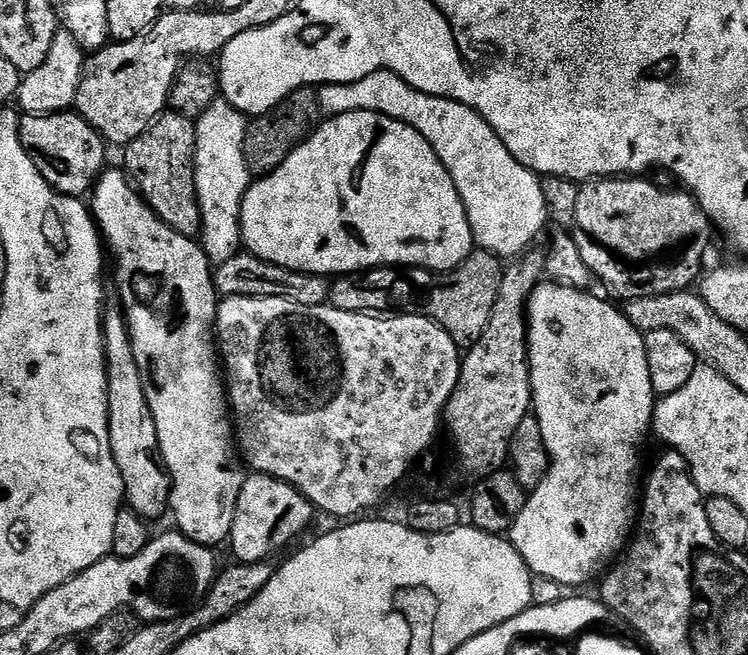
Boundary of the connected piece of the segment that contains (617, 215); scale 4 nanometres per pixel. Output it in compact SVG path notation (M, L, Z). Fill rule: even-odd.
M597 178L580 184L576 228L581 232L578 239L582 262L590 266L593 277L599 283L601 280L617 296L617 301L686 292L693 287L696 279L696 283L701 279L705 271L704 251L712 240L714 225L692 195L679 191L663 192L648 178Z

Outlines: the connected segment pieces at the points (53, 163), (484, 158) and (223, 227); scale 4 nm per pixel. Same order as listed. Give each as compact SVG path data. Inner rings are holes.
M75 110L55 112L49 116L21 115L20 141L26 154L30 154L30 162L38 166L42 178L46 178L52 189L63 196L87 197L106 170L104 159L109 151L106 141Z
M375 72L366 74L366 78L358 78L358 82L349 84L322 84L318 88L320 94L320 111L325 117L341 116L351 112L373 112L386 114L386 118L394 118L422 134L430 146L434 146L434 154L446 166L458 194L462 198L462 206L466 206L466 218L470 222L472 239L477 249L492 252L501 258L516 258L527 253L533 247L536 235L549 223L546 198L542 198L541 177L531 172L494 134L494 130L470 106L462 106L462 102L450 98L438 98L434 94L422 94L422 90L414 90L402 77L393 72Z
M218 98L196 121L196 189L202 214L202 244L213 265L241 251L240 211L248 192L250 173L244 157L244 135L249 121L243 112Z

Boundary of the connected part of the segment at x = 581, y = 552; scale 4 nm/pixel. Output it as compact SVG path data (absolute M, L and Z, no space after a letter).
M541 282L537 284L536 289L532 291L532 297L528 300L528 365L532 379L532 406L534 419L542 426L542 438L546 442L549 462L546 478L542 478L540 485L528 492L528 500L522 506L522 514L518 514L510 533L512 544L533 574L554 578L554 582L569 584L577 589L583 584L590 583L592 579L595 581L596 572L603 573L625 551L626 541L637 523L637 500L642 492L640 443L650 436L652 410L656 407L658 399L650 382L650 366L646 366L645 333L637 330L615 303L607 304L602 297L591 296L592 294L588 290Z

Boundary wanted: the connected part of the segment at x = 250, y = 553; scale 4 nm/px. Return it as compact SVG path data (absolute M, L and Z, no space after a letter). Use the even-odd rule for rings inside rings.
M265 473L245 475L244 485L238 494L238 506L234 510L234 522L227 543L242 564L257 564L272 560L275 552L292 544L312 524L314 507L292 484L268 476Z

